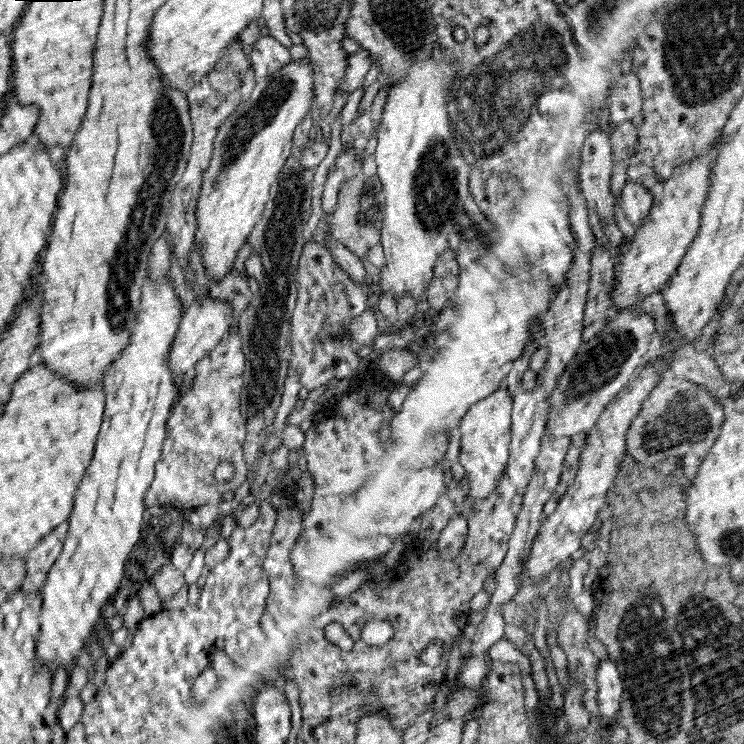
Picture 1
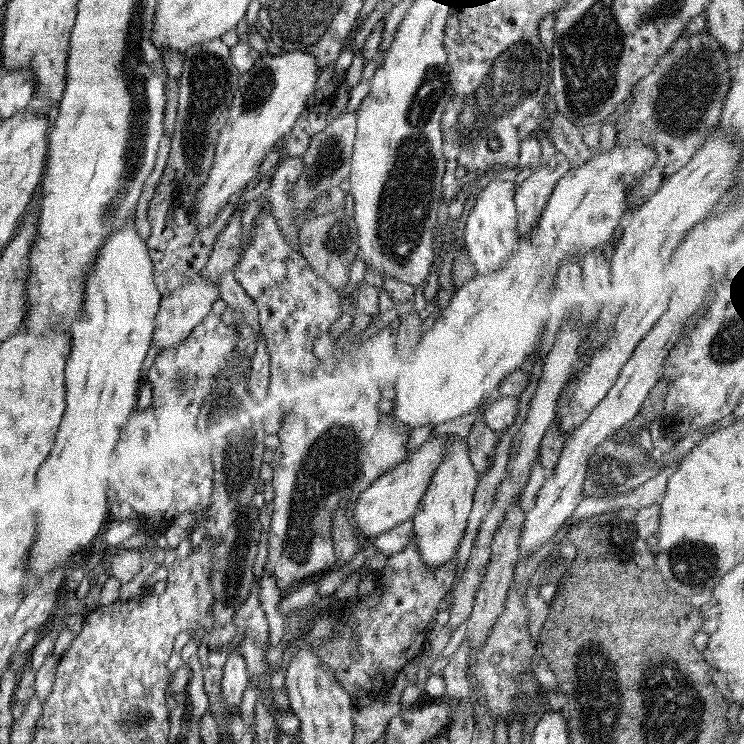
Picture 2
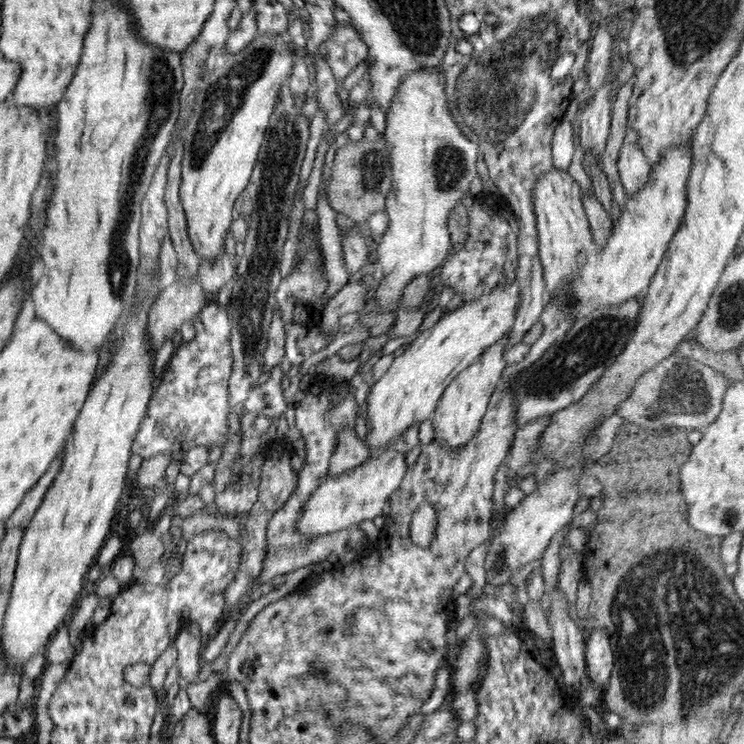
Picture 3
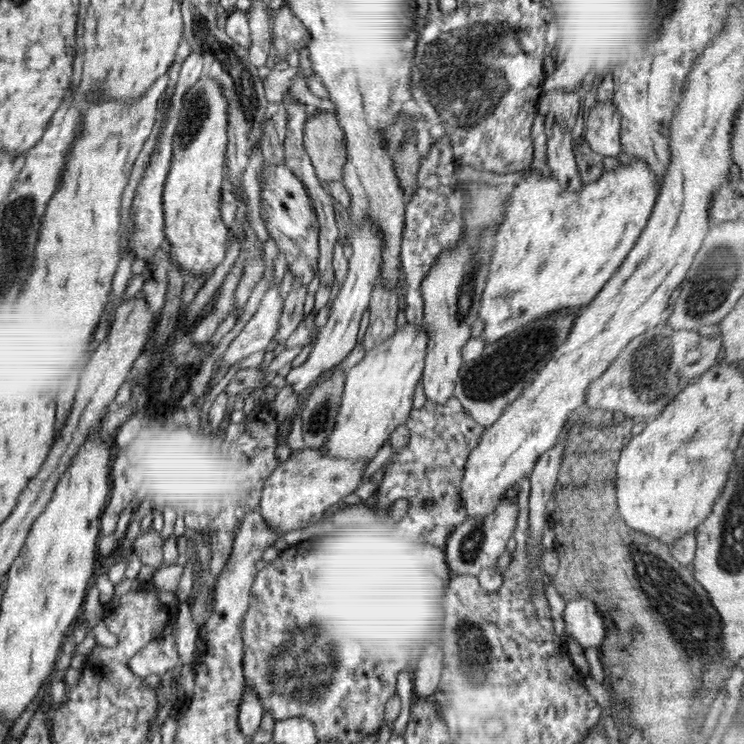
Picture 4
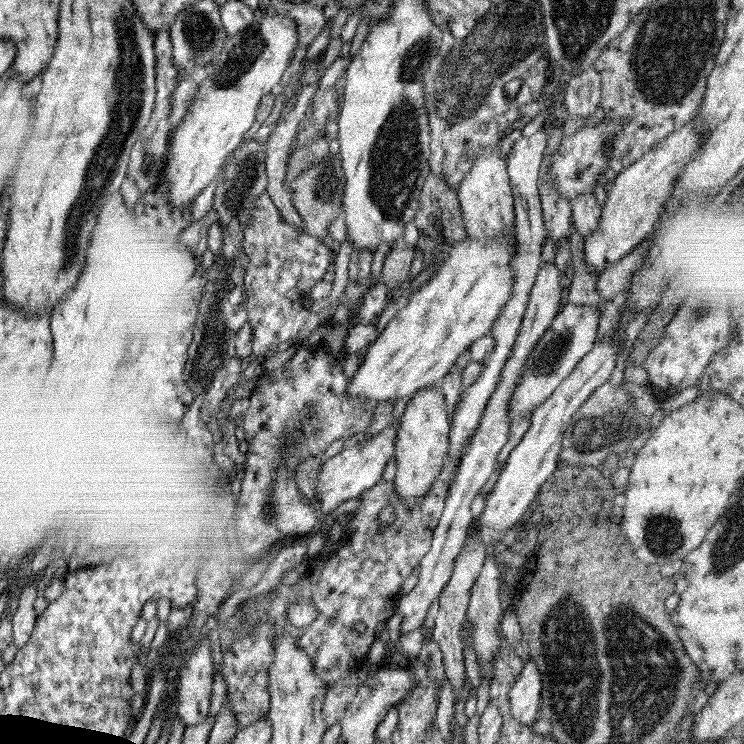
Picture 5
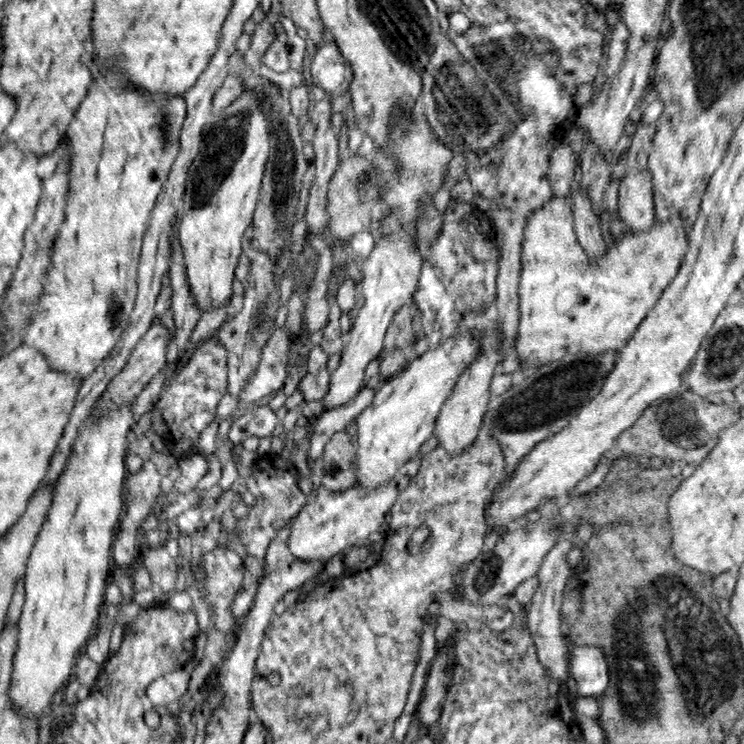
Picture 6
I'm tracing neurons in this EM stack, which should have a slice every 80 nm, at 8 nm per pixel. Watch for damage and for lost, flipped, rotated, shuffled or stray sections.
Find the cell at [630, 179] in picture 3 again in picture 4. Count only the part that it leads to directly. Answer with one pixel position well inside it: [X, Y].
[603, 124]

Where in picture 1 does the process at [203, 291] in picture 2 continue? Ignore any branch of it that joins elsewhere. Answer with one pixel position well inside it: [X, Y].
[205, 325]

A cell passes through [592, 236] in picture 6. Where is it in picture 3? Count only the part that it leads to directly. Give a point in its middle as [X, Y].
[600, 223]

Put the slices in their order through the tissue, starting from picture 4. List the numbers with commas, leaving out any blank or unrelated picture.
4, 6, 3, 1, 5, 2

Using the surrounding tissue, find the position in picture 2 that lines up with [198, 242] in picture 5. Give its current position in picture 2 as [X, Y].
[210, 286]

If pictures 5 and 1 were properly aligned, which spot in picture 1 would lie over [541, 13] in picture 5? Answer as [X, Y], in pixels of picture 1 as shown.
[570, 29]

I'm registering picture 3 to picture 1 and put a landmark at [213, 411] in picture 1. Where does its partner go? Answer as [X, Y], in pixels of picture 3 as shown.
[202, 374]

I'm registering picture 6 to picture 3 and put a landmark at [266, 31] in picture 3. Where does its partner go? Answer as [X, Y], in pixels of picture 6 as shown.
[266, 67]

